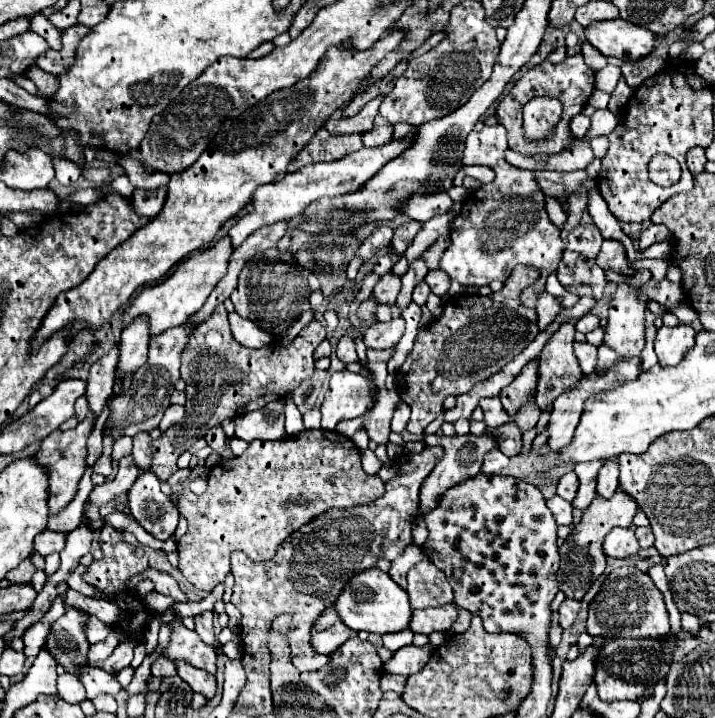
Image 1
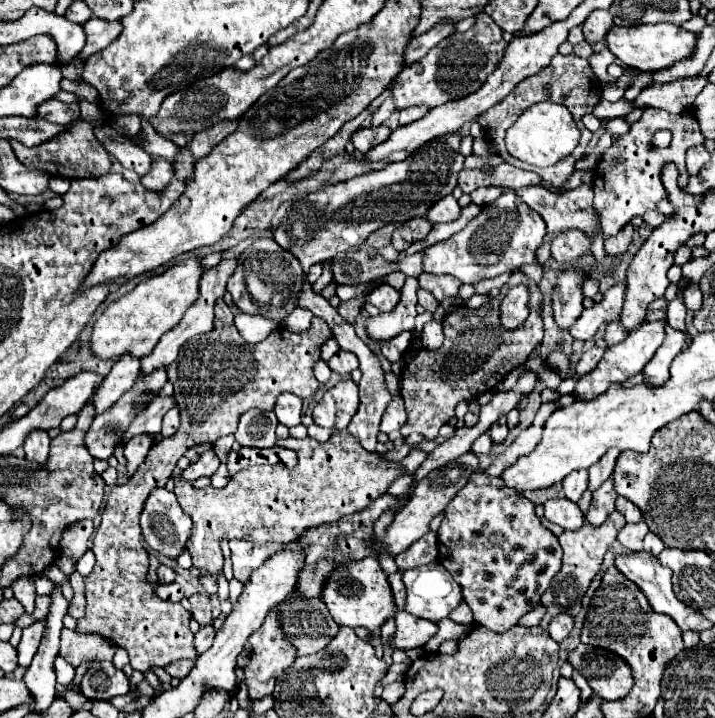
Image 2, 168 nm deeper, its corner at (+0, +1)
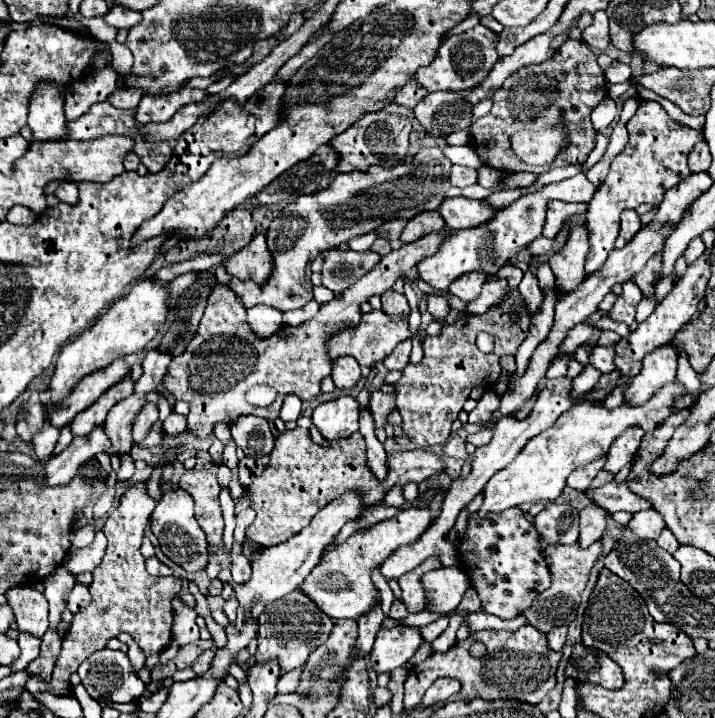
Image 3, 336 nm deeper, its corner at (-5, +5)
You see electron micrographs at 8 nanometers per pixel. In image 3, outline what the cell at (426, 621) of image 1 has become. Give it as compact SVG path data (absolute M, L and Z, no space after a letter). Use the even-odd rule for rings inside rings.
M397 625L391 629L379 629L371 651L371 669L377 673L393 671L395 667L407 663L421 643L421 627Z

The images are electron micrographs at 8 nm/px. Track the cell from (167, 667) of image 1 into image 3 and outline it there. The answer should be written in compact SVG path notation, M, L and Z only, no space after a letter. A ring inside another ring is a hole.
M211 649L211 651L205 651L203 655L199 655L199 657L197 657L197 661L191 665L191 669L193 669L197 675L205 673L205 671L209 669L209 663L211 663L211 659L213 659L213 649Z

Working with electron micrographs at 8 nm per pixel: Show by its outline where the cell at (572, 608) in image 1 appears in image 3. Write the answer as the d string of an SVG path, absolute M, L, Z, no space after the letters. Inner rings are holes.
M561 625L561 627L553 627L553 631L547 633L547 639L549 639L549 647L553 651L561 651L561 647L565 645L565 637L567 637L567 627Z

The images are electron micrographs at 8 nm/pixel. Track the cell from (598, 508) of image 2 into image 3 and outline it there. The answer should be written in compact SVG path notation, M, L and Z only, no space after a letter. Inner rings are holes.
M589 503L581 511L581 535L579 535L581 547L591 545L593 541L597 541L603 535L607 517L609 517L609 513L603 507L599 507L597 503Z

